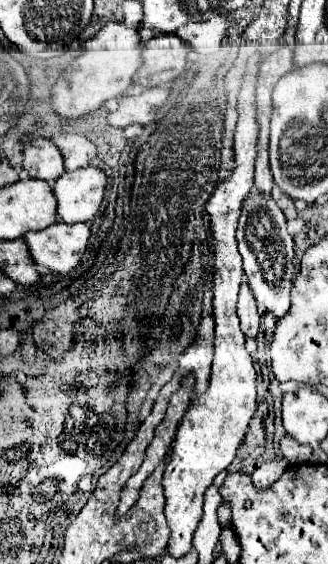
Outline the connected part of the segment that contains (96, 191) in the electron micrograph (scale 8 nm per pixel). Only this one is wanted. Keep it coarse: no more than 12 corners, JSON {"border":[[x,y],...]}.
{"border":[[88,166],[54,182],[58,218],[92,222],[106,174]]}

